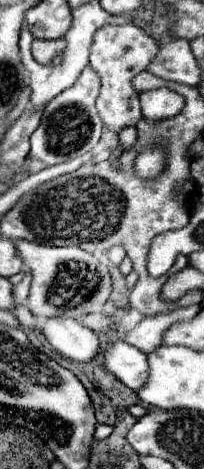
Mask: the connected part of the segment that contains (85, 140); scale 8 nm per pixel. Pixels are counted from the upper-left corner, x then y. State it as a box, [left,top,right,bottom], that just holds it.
[26,64,104,174]

